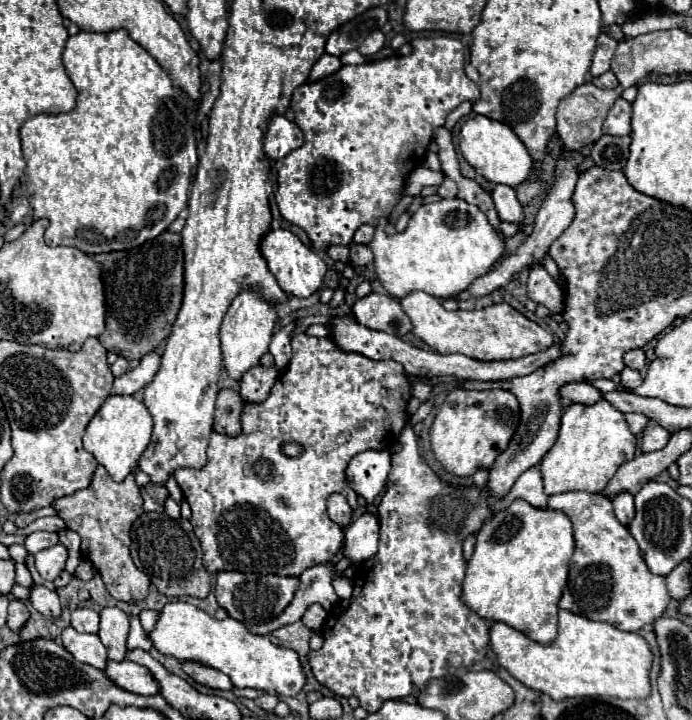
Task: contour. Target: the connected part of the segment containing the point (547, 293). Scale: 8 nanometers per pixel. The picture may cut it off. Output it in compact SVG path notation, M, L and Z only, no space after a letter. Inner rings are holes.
M532 266L528 276L528 298L536 304L544 304L550 314L562 312L564 308L564 292L562 288L552 280L552 276L540 266Z

